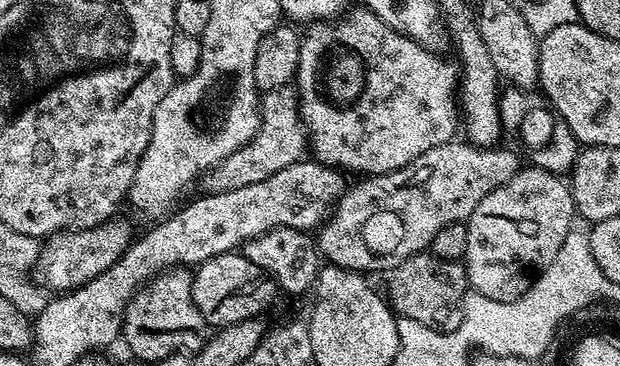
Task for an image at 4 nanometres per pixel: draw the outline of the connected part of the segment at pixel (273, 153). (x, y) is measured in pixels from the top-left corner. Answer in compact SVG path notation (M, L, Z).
M291 87L280 88L276 92L265 92L260 98L260 129L256 137L246 146L234 150L218 166L205 172L202 177L203 191L225 192L242 190L242 186L254 186L254 182L266 182L270 174L286 170L286 166L295 164L306 152L306 132L300 118L300 102Z

